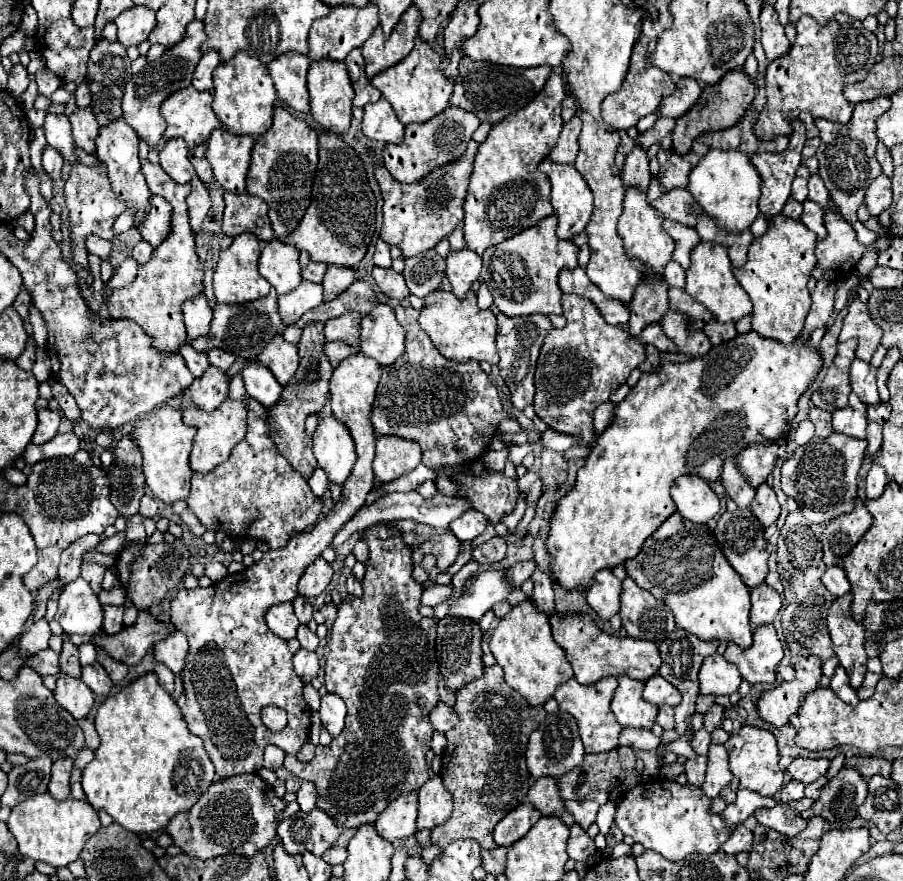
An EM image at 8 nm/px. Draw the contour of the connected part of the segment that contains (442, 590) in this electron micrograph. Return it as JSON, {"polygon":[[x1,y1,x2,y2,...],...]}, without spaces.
{"polygon":[[434,584,434,586,430,586,430,588,426,588,426,590,422,592,422,604,434,608,436,604,446,602,452,594,454,594,454,586,452,586,452,584,446,584,446,586]]}

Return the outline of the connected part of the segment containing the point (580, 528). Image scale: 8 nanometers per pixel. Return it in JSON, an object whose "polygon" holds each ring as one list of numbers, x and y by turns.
{"polygon":[[756,332,738,334,734,340,714,346,702,358,684,358,684,354,662,354,660,358,662,368,642,374,624,402,614,408,614,420,592,448,586,464,578,470,576,484,560,498,550,516,546,550,552,554,552,576,564,590,588,590,598,570,612,570,634,558,644,540,676,512,670,488,678,476,696,474,714,482,722,474,724,460,734,458,744,446,782,438,796,416,798,398,822,368,820,354,812,344,802,344,800,340,780,344,770,338,760,338]]}

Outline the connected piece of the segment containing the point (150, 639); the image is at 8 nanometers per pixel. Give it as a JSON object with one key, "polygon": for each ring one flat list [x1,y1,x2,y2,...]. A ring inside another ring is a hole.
{"polygon":[[140,610,134,626,120,630,118,634,98,634,92,638,96,648,102,648,110,658,124,662,128,666,140,664,146,652,164,636,172,632,172,624,158,622,148,610]]}

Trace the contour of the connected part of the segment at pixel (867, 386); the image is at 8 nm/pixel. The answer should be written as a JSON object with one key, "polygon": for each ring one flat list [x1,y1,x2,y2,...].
{"polygon":[[854,360,850,368,850,386,858,398,864,398,866,404,880,404,880,396,876,390,876,368,868,362]]}

